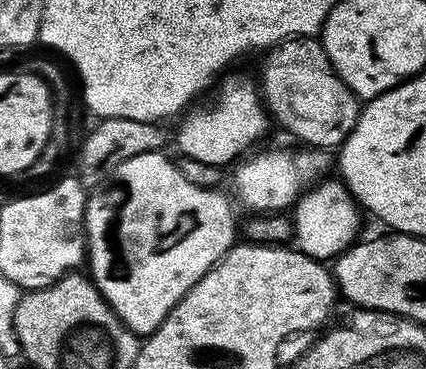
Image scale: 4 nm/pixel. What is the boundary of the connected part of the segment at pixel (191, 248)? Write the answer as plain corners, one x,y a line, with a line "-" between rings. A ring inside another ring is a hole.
162,150
150,151
149,153
141,153
137,157
129,157
129,161
121,161
121,165
117,165
117,169
110,176
109,182
106,185
100,186
88,198
87,208
83,214
85,263
86,266
91,266
89,278
95,284
95,288
103,294
103,300
115,310
115,316
130,331
134,331
140,337
146,337
152,331
156,331
159,328
161,321
165,321
165,317
175,308
177,301
181,301
181,297
185,297
185,293
189,293
189,289
193,289
193,285
197,285
197,281
201,281
201,277
205,277
205,273
209,273
209,269
213,269
213,265
222,259
225,252
231,250
237,239
237,236
235,236
235,231
237,235
237,225
235,229
235,211
231,208
230,201
222,195
222,190
201,188
193,185
192,182
188,182
185,176
179,171
178,166
174,162
170,163
163,154

